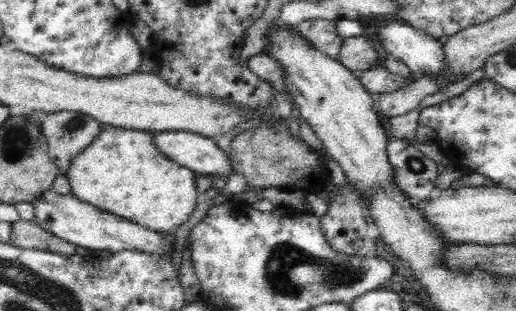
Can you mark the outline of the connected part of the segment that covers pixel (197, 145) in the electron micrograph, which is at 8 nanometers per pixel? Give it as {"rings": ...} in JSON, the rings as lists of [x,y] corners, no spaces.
{"rings":[[[156,132],[155,143],[161,153],[195,175],[215,179],[233,173],[231,159],[217,148],[215,139],[197,135],[197,132]]]}

